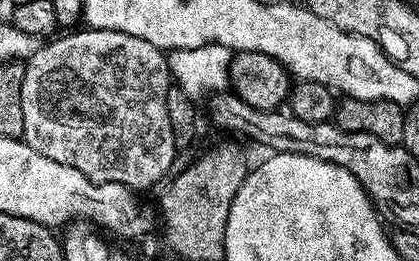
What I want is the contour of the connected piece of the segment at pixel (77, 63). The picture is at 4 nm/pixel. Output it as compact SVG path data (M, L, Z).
M83 27L78 31L64 32L62 35L64 37L56 36L40 44L39 50L25 61L27 67L25 83L21 83L21 111L25 111L25 131L22 140L26 141L29 147L33 147L33 151L41 151L41 155L81 171L81 175L85 175L90 181L121 183L136 191L147 189L150 185L157 184L159 180L162 182L172 172L171 164L177 156L173 127L169 127L169 111L167 110L167 93L173 87L173 78L171 70L167 67L164 50L153 47L153 43L145 43L145 39L137 39L137 35L125 35L121 31Z

